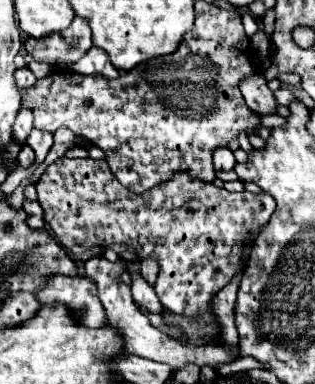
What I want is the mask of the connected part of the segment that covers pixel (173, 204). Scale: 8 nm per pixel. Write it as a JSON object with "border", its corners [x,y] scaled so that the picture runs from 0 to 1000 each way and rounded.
{"border":[[[184,411],[140,443],[133,464],[114,474],[114,495],[146,583],[197,646],[210,646],[241,677],[273,682],[330,651],[362,651],[394,682],[495,672],[508,708],[489,755],[514,797],[603,833],[629,833],[654,818],[673,771],[717,745],[768,693],[768,635],[781,630],[781,609],[806,604],[806,615],[819,615],[825,594],[870,552],[870,516],[844,500],[800,505],[775,495],[749,505],[616,469],[610,458],[590,458],[590,448],[565,448],[565,458],[546,458],[527,479],[476,490],[457,505],[425,505],[375,479],[337,417],[292,411]]]}

